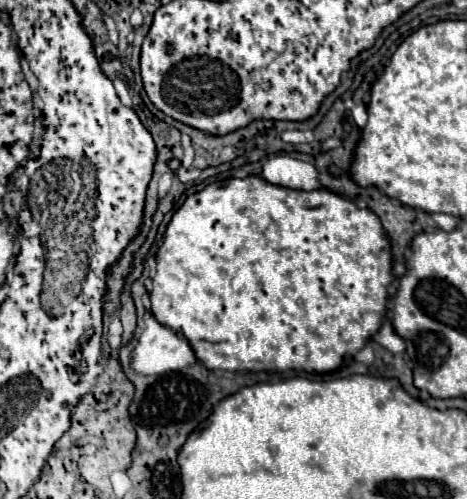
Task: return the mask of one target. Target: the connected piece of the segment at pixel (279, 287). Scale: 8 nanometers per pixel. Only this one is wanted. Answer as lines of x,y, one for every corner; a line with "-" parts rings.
259,176
247,178
229,178
223,182
213,182
201,192
187,196
183,206
173,214
165,230
165,240
157,250
157,272
153,276
153,288
149,294
151,312
159,324
169,326
179,332
189,346
193,348
197,360
211,370
231,370
231,372
283,372
283,370
305,370
305,372
333,372
339,364
345,362
345,356
355,356
367,340
379,330
385,304
387,304
387,286
393,282
391,274
391,252
389,240
383,234
379,218
367,210
357,208
355,202
329,192
327,188
317,188
311,192
283,188
265,182

